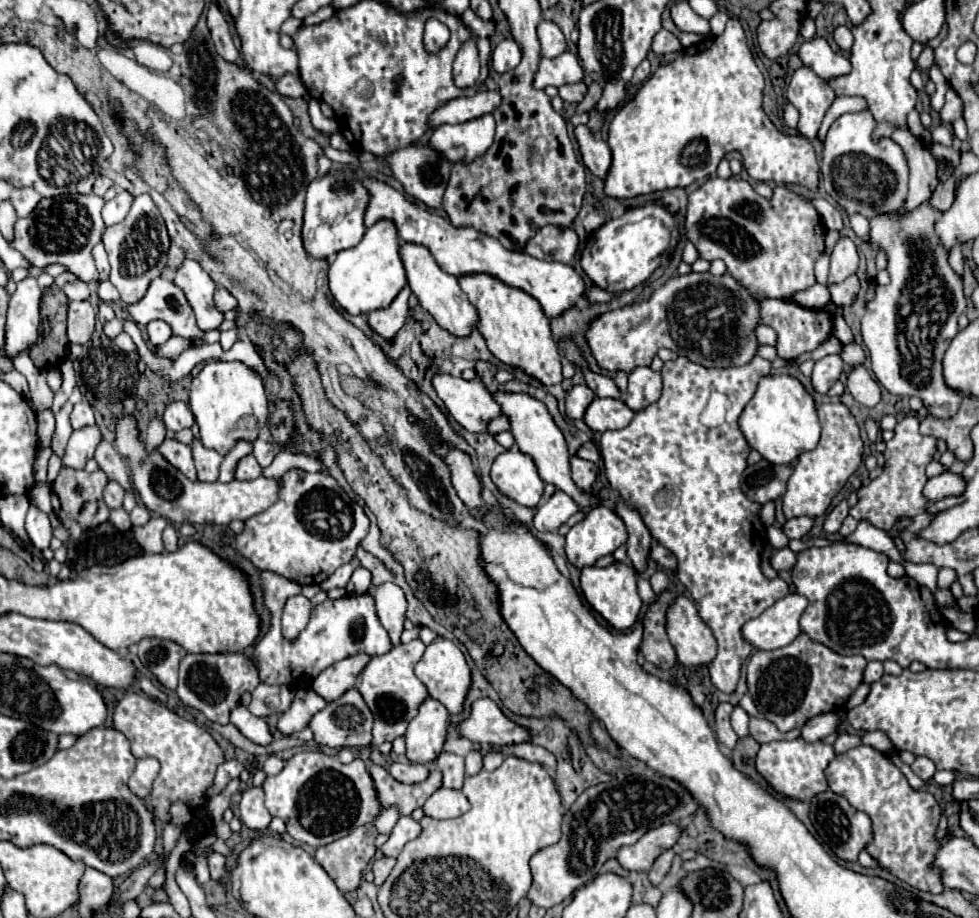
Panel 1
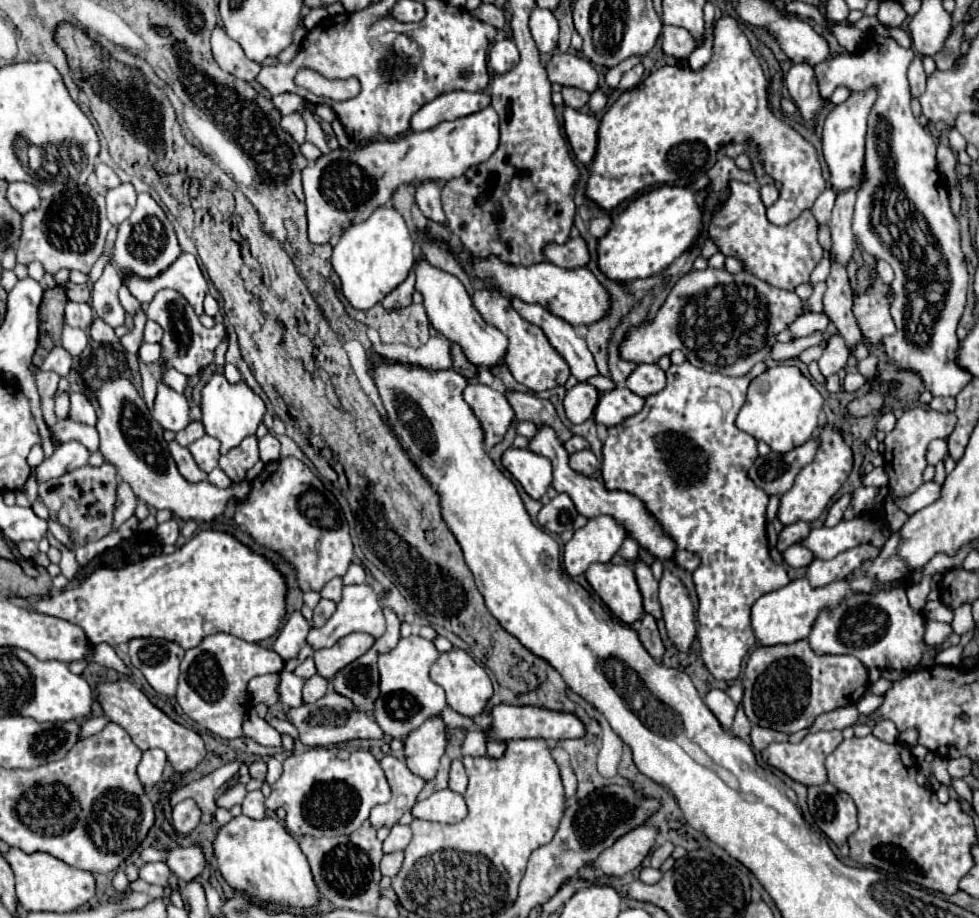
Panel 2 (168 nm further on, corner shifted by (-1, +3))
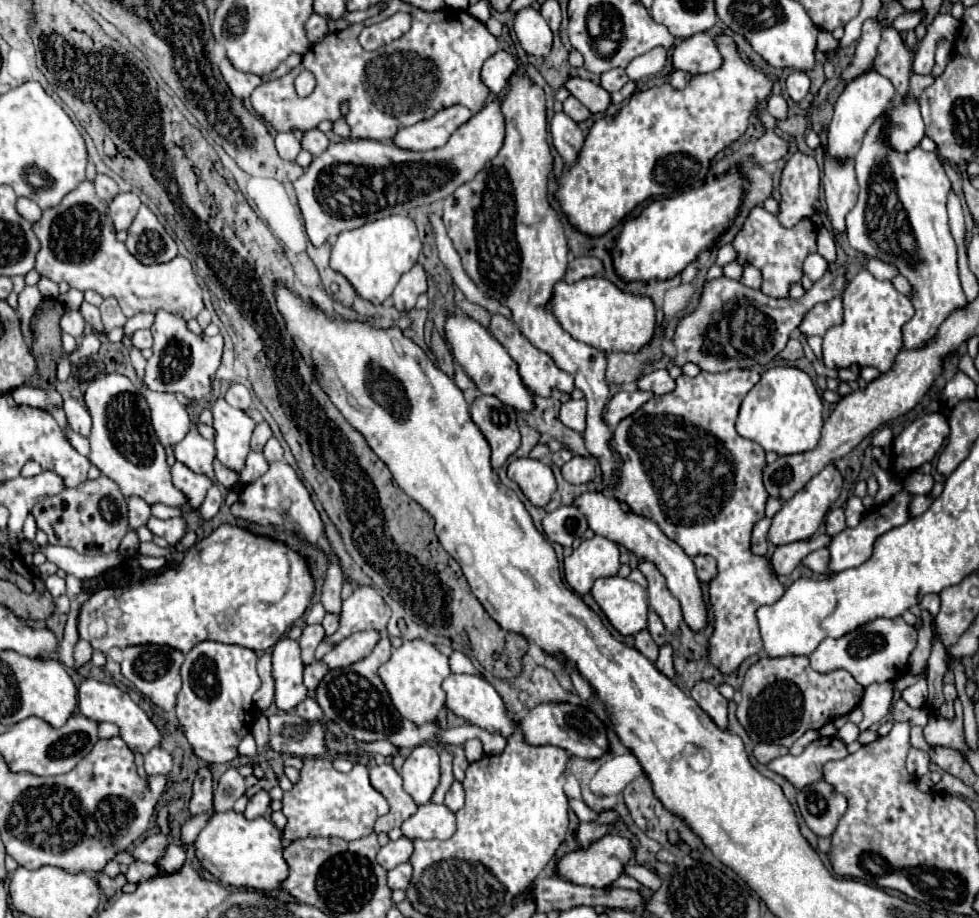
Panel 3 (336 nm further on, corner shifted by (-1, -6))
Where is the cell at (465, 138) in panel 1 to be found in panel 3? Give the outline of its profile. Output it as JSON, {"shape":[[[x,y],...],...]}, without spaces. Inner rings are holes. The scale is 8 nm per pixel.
{"shape":[[[501,102],[485,104],[481,112],[459,126],[449,142],[429,152],[401,150],[377,140],[343,140],[315,156],[307,172],[295,182],[295,192],[309,240],[321,246],[343,230],[359,228],[379,216],[407,212],[421,204],[433,204],[447,198],[455,188],[475,178],[475,174],[497,156],[505,138],[505,118]],[[429,162],[429,164],[427,164]],[[441,162],[441,164],[435,164]],[[373,178],[373,180],[371,180]]]}

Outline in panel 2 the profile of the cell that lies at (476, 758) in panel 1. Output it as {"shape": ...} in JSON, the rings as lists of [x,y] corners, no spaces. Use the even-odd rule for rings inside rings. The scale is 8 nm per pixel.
{"shape":[[[469,729],[465,733],[465,741],[461,745],[461,757],[483,757],[485,755],[485,735],[483,731]]]}

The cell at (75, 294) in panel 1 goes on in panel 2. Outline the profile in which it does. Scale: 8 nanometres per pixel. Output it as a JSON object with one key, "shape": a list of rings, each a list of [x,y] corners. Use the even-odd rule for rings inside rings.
{"shape":[[[71,281],[65,285],[65,293],[71,301],[77,301],[77,303],[87,303],[91,299],[91,293],[89,293],[87,285],[75,285]]]}

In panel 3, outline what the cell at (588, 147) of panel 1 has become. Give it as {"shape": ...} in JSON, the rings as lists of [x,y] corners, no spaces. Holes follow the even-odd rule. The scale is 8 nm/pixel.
{"shape":[[[565,112],[555,114],[551,120],[551,138],[563,162],[571,166],[577,160],[577,154],[585,142],[585,136],[577,122],[573,122]]]}

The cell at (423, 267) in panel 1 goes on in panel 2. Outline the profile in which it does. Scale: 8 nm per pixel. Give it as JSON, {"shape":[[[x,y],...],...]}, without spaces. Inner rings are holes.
{"shape":[[[419,259],[415,263],[415,275],[417,275],[415,289],[423,295],[423,305],[425,305],[431,325],[441,335],[445,335],[449,341],[459,343],[463,353],[467,355],[467,359],[471,363],[475,363],[477,367],[481,367],[481,365],[491,367],[491,365],[501,363],[505,349],[507,349],[507,337],[497,327],[485,323],[485,319],[473,307],[473,301],[471,301],[469,293],[465,291],[463,283],[457,277],[449,275],[447,271],[433,267],[427,259]]]}

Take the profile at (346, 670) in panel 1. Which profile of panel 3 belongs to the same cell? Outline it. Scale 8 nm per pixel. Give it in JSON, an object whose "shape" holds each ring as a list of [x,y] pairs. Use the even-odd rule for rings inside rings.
{"shape":[[[375,630],[355,632],[349,638],[345,638],[343,642],[339,642],[329,654],[325,654],[323,662],[329,668],[351,666],[351,664],[363,660],[365,656],[369,656],[371,650],[375,648],[375,644],[379,642],[379,638],[381,638],[381,632],[375,632]]]}

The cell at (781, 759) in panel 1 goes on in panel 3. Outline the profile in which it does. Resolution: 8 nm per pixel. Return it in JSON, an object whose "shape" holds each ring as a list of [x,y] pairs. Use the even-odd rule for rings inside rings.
{"shape":[[[819,738],[811,742],[803,754],[785,754],[767,764],[769,770],[787,778],[797,790],[823,778],[823,764],[829,760],[841,760],[849,752],[839,738]]]}

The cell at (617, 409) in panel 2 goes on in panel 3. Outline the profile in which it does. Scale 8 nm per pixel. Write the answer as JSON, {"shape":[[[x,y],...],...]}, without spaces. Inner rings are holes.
{"shape":[[[621,390],[617,392],[609,404],[605,406],[605,420],[613,428],[617,426],[623,418],[633,414],[637,408],[641,408],[649,398],[653,398],[653,392],[643,392],[643,390]]]}

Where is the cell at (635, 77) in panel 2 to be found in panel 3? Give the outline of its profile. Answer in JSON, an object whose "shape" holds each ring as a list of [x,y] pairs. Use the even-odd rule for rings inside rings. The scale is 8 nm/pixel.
{"shape":[[[613,68],[613,70],[601,74],[601,86],[603,86],[607,92],[617,92],[617,90],[621,90],[627,80],[629,80],[629,78],[627,78],[627,74],[625,74],[623,68]]]}

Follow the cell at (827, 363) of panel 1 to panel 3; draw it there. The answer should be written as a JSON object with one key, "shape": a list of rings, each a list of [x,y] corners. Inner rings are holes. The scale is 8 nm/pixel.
{"shape":[[[861,270],[843,290],[843,322],[831,326],[823,338],[825,366],[839,370],[857,364],[859,368],[873,366],[879,372],[889,372],[895,356],[903,348],[903,324],[913,314],[911,300],[897,292],[891,280],[877,280],[869,270]]]}

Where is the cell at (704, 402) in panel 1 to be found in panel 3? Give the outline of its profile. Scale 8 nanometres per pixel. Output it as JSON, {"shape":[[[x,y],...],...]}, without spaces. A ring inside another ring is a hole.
{"shape":[[[735,368],[735,370],[731,370],[731,372],[717,372],[717,374],[701,372],[701,374],[695,376],[695,378],[689,378],[689,376],[681,374],[681,376],[677,378],[677,388],[675,388],[673,392],[663,394],[663,396],[653,396],[653,398],[651,398],[647,404],[643,404],[637,412],[633,412],[631,416],[623,418],[623,420],[617,424],[615,432],[613,432],[613,446],[615,446],[615,450],[623,456],[623,466],[621,466],[621,470],[619,470],[621,482],[619,482],[617,488],[615,488],[615,498],[621,500],[621,502],[625,502],[635,514],[645,516],[645,518],[657,522],[657,526],[661,528],[661,532],[663,532],[669,540],[673,540],[675,544],[679,544],[687,556],[693,558],[693,556],[699,556],[699,554],[709,554],[709,556],[713,556],[713,558],[717,560],[719,572],[717,572],[717,576],[709,582],[711,604],[713,604],[713,610],[715,610],[715,632],[713,632],[711,642],[709,642],[709,644],[711,644],[711,646],[709,646],[709,658],[711,658],[711,662],[713,662],[721,672],[725,672],[725,674],[737,670],[739,664],[741,664],[747,656],[761,652],[763,642],[761,642],[761,636],[759,636],[759,624],[757,624],[755,610],[757,610],[759,606],[763,606],[763,604],[775,604],[775,602],[783,596],[783,592],[785,592],[783,586],[781,586],[781,582],[777,580],[773,568],[771,568],[771,562],[769,562],[767,558],[763,558],[763,556],[751,554],[751,550],[749,550],[751,528],[753,528],[753,524],[755,524],[757,520],[761,520],[761,518],[765,516],[765,502],[767,502],[767,498],[769,498],[767,490],[763,488],[763,468],[767,466],[767,462],[765,462],[765,450],[763,450],[759,444],[755,444],[753,440],[747,440],[747,438],[743,438],[743,436],[737,434],[737,430],[735,430],[735,418],[737,418],[737,412],[739,412],[741,400],[745,398],[745,394],[747,394],[757,382],[759,382],[759,374],[757,374],[755,370],[739,370],[739,368]]]}

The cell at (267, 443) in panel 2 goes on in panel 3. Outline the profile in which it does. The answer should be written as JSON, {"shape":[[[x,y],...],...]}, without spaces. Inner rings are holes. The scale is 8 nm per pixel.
{"shape":[[[269,438],[267,444],[265,444],[265,448],[263,448],[263,454],[265,454],[265,458],[267,458],[269,462],[283,460],[283,448],[281,448],[279,440],[277,440],[277,438]]]}

